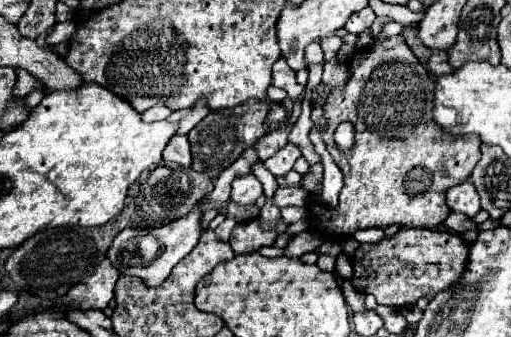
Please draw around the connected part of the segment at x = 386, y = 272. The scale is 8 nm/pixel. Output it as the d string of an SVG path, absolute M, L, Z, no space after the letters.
M401 228L395 236L385 236L377 244L361 244L351 262L351 284L363 292L373 294L377 304L383 306L413 306L421 296L433 298L437 292L447 290L465 272L469 256L469 244L453 232L425 230L425 228Z

